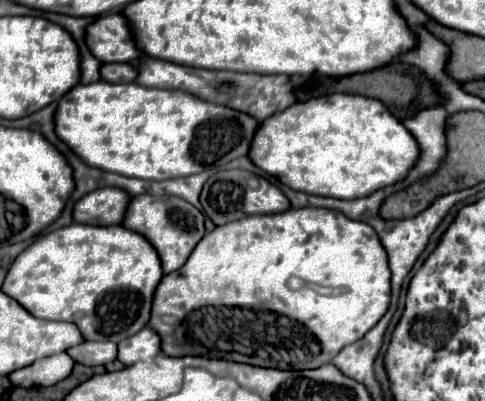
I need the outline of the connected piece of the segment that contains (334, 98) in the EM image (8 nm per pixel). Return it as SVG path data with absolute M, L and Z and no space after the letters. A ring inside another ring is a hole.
M332 94L298 102L260 124L250 148L252 162L292 190L356 200L402 182L418 164L416 138L374 98Z

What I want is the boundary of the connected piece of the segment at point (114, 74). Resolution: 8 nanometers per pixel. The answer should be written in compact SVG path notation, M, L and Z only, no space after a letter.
M102 64L100 74L110 82L136 82L138 70L130 64Z

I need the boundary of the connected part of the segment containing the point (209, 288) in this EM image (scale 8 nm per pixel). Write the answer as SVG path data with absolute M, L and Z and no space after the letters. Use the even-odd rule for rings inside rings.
M290 208L280 214L244 216L242 220L216 226L212 232L208 232L190 254L184 268L170 272L162 278L154 294L150 328L154 328L160 334L162 352L166 356L206 356L206 358L222 358L222 360L244 362L244 364L262 366L262 368L276 368L276 370L306 370L306 368L320 368L328 364L332 356L336 356L344 346L360 340L372 326L376 326L376 322L388 312L388 308L390 308L390 268L388 268L386 250L376 230L366 222L356 222L346 218L338 210Z

